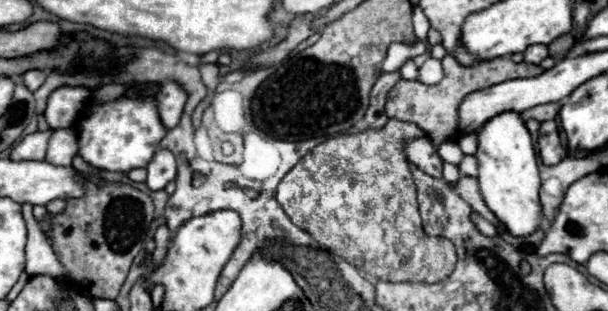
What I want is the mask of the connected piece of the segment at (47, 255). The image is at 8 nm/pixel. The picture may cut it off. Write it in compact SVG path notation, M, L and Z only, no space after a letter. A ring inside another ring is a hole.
M24 203L22 213L24 213L26 225L28 225L28 245L26 245L26 273L28 273L28 277L48 275L54 279L64 279L66 273L62 273L60 261L56 259L38 221L34 219L32 205Z

